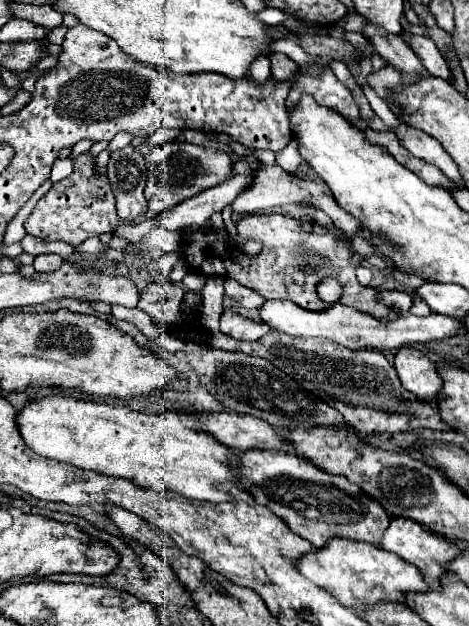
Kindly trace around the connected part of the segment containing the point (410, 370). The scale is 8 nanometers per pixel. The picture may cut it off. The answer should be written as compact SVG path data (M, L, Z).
M400 348L394 358L394 368L400 376L402 386L416 398L430 402L442 390L442 378L436 364L416 348Z

